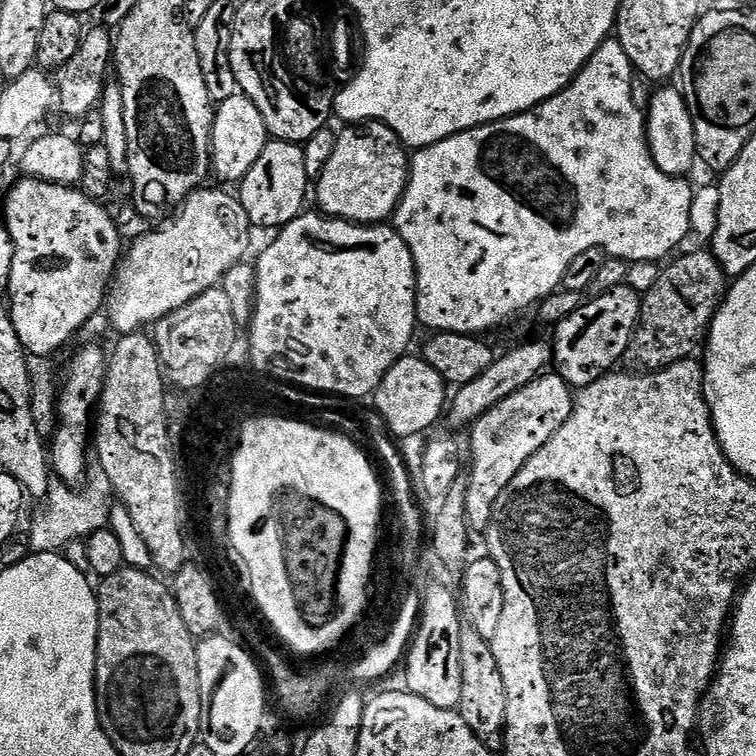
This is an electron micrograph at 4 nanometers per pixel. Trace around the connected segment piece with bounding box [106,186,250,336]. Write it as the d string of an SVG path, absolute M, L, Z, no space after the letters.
M206 186L197 189L181 205L179 214L162 230L144 235L128 252L123 255L109 285L106 313L117 335L129 335L155 325L164 317L184 308L209 291L213 291L226 273L243 260L250 248L249 215L239 197Z

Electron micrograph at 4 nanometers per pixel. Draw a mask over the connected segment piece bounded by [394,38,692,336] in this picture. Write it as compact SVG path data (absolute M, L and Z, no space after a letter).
M609 38L602 46L598 46L596 53L588 59L575 80L557 96L550 97L528 112L519 112L505 120L495 120L481 128L471 128L454 134L442 142L431 144L429 148L419 149L411 157L408 186L394 213L394 227L397 234L407 242L414 258L416 318L423 327L425 324L436 332L457 332L463 336L484 334L480 332L500 328L503 324L510 323L519 312L526 311L531 304L539 305L547 296L557 291L563 285L570 262L574 262L578 254L591 248L603 248L611 259L627 260L632 264L664 262L676 252L675 248L687 238L688 231L692 228L692 188L687 184L687 179L668 176L654 162L646 139L645 113L632 97L632 76L634 77L634 69L626 50L622 50L619 40Z

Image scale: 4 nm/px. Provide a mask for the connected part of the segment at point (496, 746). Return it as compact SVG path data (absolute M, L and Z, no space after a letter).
M468 622L461 623L459 634L459 650L462 654L463 690L460 707L458 709L463 721L492 751L499 751L503 747L505 734L506 698L505 682L501 671L498 670L497 659L491 650L489 641L484 640Z

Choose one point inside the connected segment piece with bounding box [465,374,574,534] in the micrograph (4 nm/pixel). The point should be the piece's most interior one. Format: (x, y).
(505, 439)

